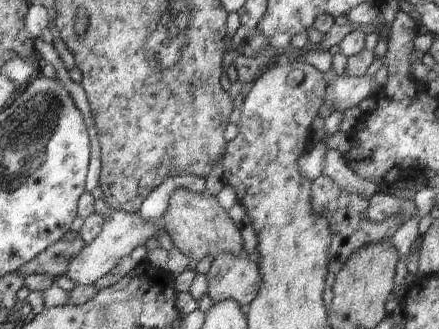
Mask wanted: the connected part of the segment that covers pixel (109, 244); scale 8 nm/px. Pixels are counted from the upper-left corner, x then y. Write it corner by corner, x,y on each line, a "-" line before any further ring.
102,199
94,201
94,210
104,217
101,233
71,260
67,270
67,275
72,280
76,280
79,285
94,285
96,280
100,280
102,276
110,273
123,258
129,257
135,248
144,247
146,240
150,240
152,237
156,238
159,233
166,232
163,218
147,221
138,213
113,211

